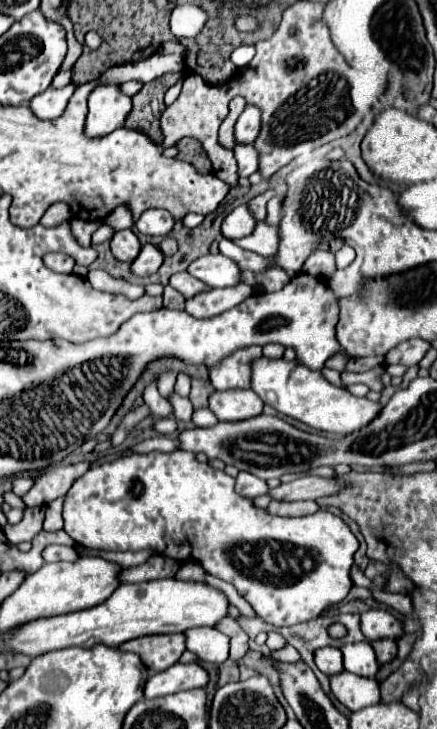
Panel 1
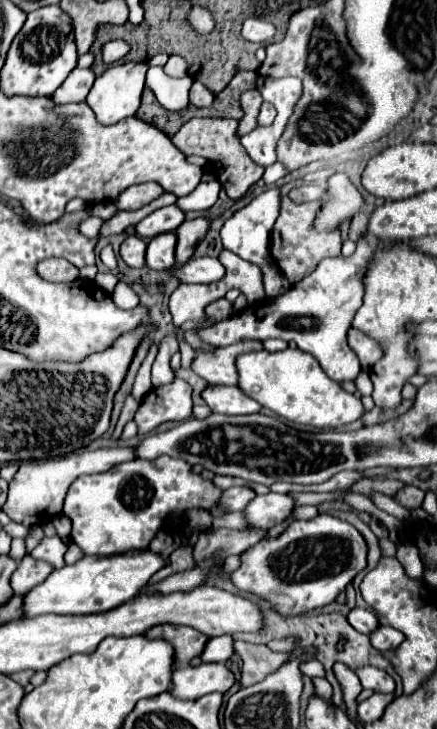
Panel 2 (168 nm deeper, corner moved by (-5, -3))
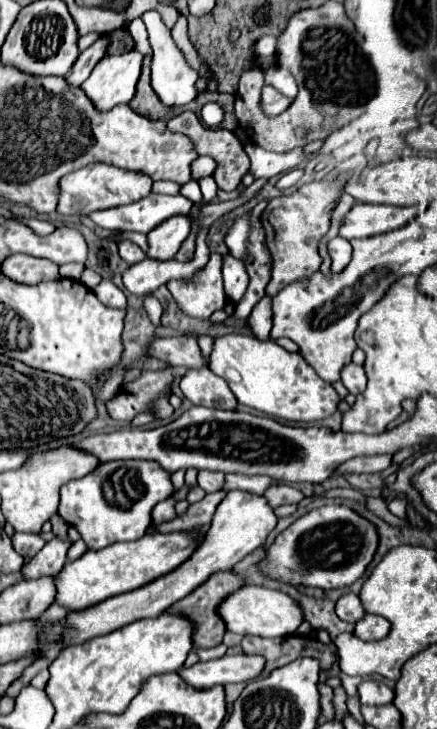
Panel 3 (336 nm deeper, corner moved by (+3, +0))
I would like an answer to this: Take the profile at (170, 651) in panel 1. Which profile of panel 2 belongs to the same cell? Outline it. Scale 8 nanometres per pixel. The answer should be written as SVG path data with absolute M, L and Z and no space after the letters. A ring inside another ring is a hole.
M171 623L151 627L151 631L147 631L147 637L171 641L173 647L175 647L177 667L189 665L189 661L193 657L199 657L205 649L207 641L209 641L209 637L199 633L197 629L191 629L187 625L171 625Z

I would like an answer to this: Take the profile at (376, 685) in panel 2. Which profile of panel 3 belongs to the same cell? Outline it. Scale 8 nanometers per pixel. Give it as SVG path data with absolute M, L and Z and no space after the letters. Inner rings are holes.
M363 680L359 684L359 696L361 696L361 704L377 706L377 704L389 704L389 702L393 702L395 694L381 680Z

